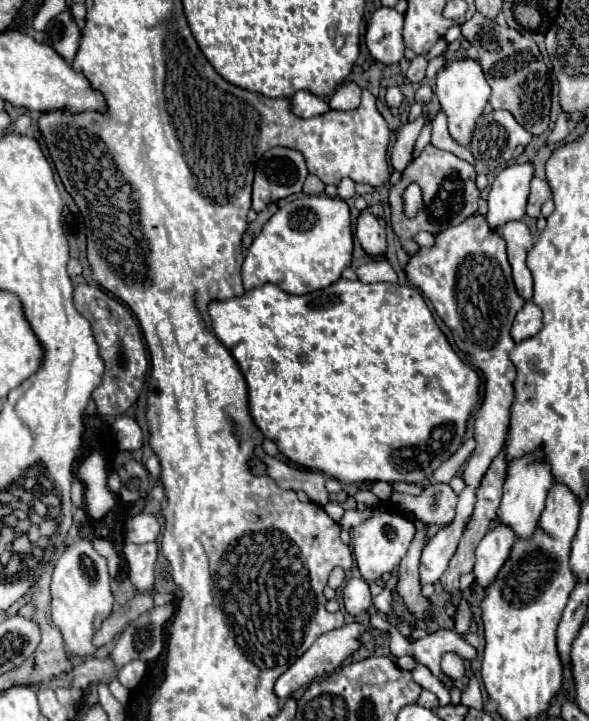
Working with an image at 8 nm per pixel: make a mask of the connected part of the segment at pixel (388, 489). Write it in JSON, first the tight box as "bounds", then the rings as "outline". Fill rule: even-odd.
{"bounds":[371,481,394,500],"outline":[[[383,481],[374,482],[371,491],[380,499],[386,500],[391,497],[394,490],[391,484]]]}

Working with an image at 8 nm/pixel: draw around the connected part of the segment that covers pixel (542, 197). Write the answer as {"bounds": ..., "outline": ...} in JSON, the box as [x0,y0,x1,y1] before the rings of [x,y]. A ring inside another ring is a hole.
{"bounds":[526,179,552,217],"outline":[[[532,179],[532,187],[530,187],[530,197],[528,197],[528,207],[526,207],[526,215],[528,217],[538,217],[540,215],[540,207],[544,201],[548,201],[552,197],[550,185],[544,179]]]}

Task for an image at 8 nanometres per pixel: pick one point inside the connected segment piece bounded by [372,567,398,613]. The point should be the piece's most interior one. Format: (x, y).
(382, 603)

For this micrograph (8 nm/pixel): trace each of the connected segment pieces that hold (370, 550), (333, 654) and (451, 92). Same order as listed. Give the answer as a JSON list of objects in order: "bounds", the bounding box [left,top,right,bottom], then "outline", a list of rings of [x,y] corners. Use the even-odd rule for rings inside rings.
[{"bounds":[352,509,416,583],"outline":[[[376,509],[370,519],[360,523],[352,529],[352,543],[354,543],[354,555],[358,569],[362,577],[370,583],[378,581],[382,573],[388,573],[394,569],[394,565],[400,563],[400,559],[406,555],[412,539],[416,535],[416,527],[410,519],[400,515],[396,509]]]},{"bounds":[274,621,364,699],"outline":[[[352,621],[352,623],[346,623],[346,625],[338,627],[338,629],[332,629],[332,631],[324,633],[324,635],[320,635],[316,639],[316,643],[294,665],[290,665],[290,669],[286,673],[280,675],[280,679],[274,685],[276,695],[280,699],[286,699],[292,693],[296,693],[298,689],[302,689],[304,685],[310,685],[314,679],[328,677],[334,669],[338,669],[342,665],[344,659],[348,659],[354,651],[358,651],[362,647],[362,641],[360,641],[362,633],[364,633],[364,625],[358,623],[358,621]]]},{"bounds":[436,57,490,147],"outline":[[[464,57],[464,59],[454,59],[450,61],[444,69],[438,71],[436,75],[436,95],[440,99],[440,105],[442,105],[442,111],[446,113],[448,117],[448,129],[450,129],[450,135],[462,143],[464,147],[470,145],[470,137],[472,137],[472,129],[474,129],[474,123],[476,119],[482,115],[484,111],[484,105],[488,103],[488,95],[490,95],[490,85],[486,83],[484,79],[484,73],[482,73],[482,67],[476,59],[470,59],[470,57]]]}]

